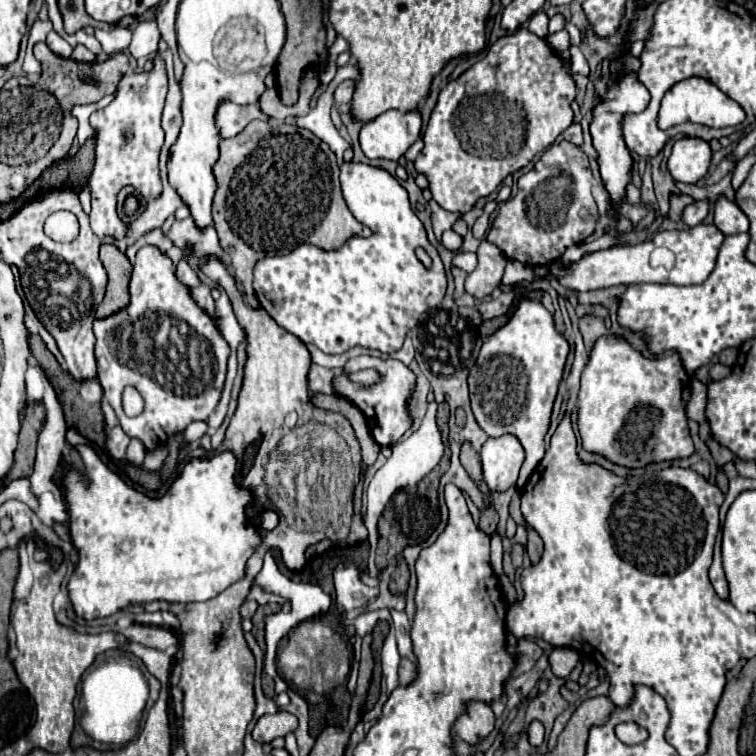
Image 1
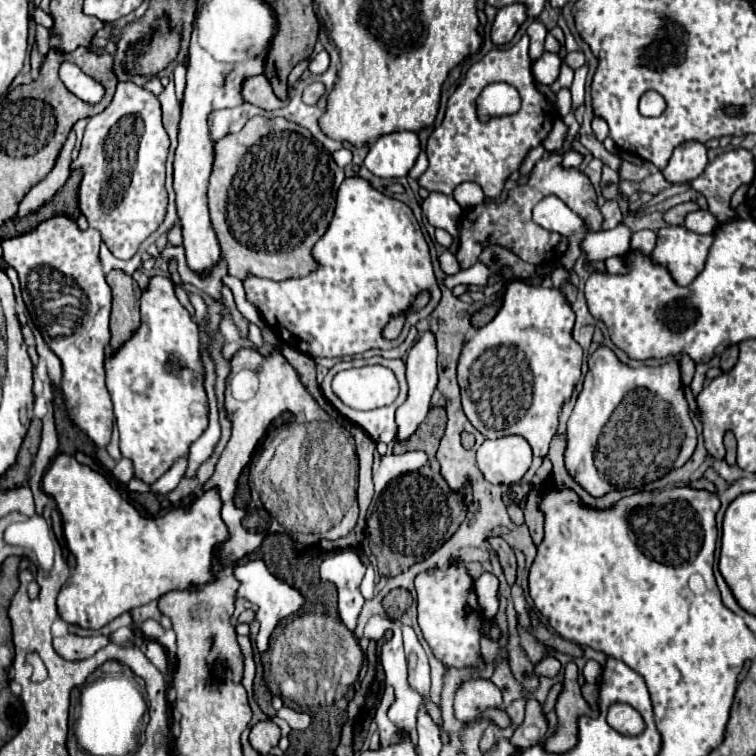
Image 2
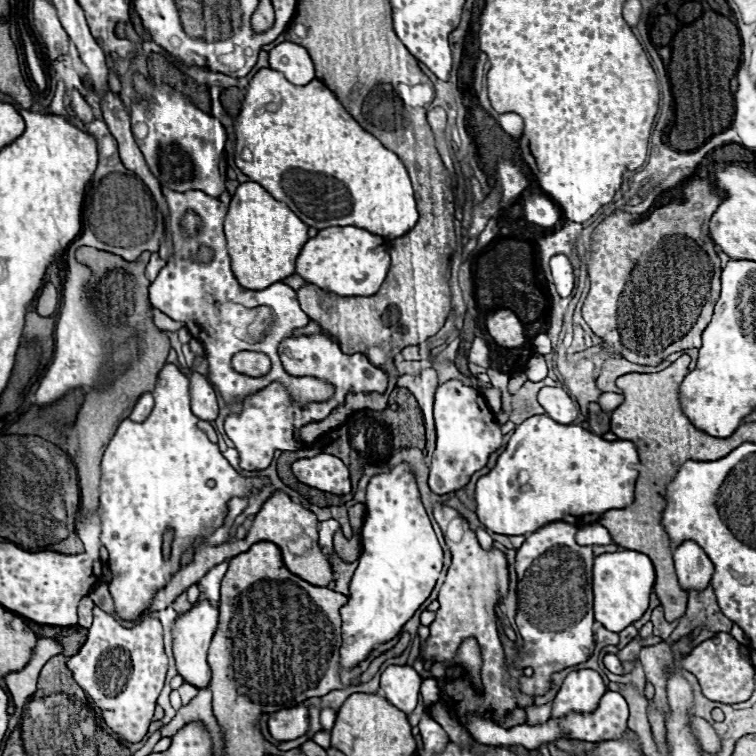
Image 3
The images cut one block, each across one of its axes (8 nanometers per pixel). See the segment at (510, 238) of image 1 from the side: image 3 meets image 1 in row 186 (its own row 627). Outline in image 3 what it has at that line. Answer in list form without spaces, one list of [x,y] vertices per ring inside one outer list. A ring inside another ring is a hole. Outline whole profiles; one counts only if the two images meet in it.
[[[550,522],[542,528],[538,528],[536,532],[532,532],[524,544],[516,550],[516,574],[518,574],[518,588],[522,590],[522,598],[526,604],[526,616],[528,622],[526,624],[518,624],[518,632],[524,640],[522,646],[516,646],[516,658],[512,662],[512,668],[532,668],[534,670],[534,678],[532,684],[534,688],[530,688],[530,694],[524,696],[544,696],[546,692],[550,692],[552,688],[552,674],[568,668],[568,666],[576,666],[586,662],[592,652],[594,652],[594,632],[592,632],[592,624],[594,624],[594,616],[592,616],[592,548],[590,546],[578,546],[574,540],[576,534],[576,526],[566,524],[566,522]]]

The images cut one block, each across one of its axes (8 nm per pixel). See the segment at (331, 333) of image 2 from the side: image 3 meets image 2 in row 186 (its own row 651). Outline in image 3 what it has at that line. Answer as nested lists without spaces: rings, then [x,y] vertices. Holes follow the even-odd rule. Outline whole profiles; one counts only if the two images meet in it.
[[[406,464],[370,480],[366,510],[360,564],[350,582],[348,604],[340,608],[340,674],[364,662],[376,646],[390,642],[402,632],[404,624],[430,596],[444,566],[444,550],[438,544],[430,518],[420,502],[416,480]]]

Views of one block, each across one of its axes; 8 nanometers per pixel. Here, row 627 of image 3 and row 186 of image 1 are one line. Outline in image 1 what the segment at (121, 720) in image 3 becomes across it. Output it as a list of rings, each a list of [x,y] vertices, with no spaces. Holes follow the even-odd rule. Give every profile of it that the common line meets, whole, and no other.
[[[158,56],[150,72],[134,72],[130,76],[124,74],[118,84],[114,100],[106,108],[96,110],[90,116],[90,124],[96,130],[96,164],[90,174],[90,188],[92,188],[90,228],[100,238],[106,238],[106,236],[122,238],[126,234],[126,224],[122,224],[116,214],[116,194],[122,186],[134,186],[140,194],[144,194],[144,198],[154,198],[162,192],[162,182],[160,182],[160,172],[158,172],[158,154],[164,144],[164,130],[160,126],[160,116],[162,116],[166,92],[168,92],[166,64]]]

